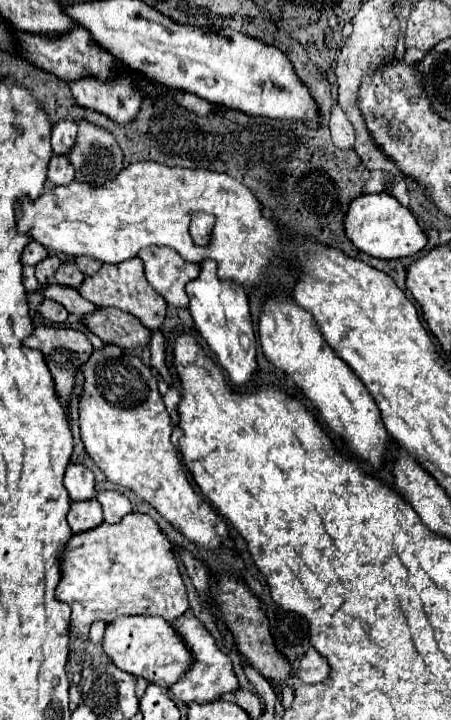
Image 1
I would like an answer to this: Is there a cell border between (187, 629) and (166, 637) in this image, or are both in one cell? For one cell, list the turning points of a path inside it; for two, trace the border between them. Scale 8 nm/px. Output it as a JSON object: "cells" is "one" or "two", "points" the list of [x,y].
{"cells":"two","points":[[169,689],[169,686],[175,684],[187,672],[192,662],[191,653],[187,650],[183,639],[177,634],[177,631],[173,630],[171,623]]}

